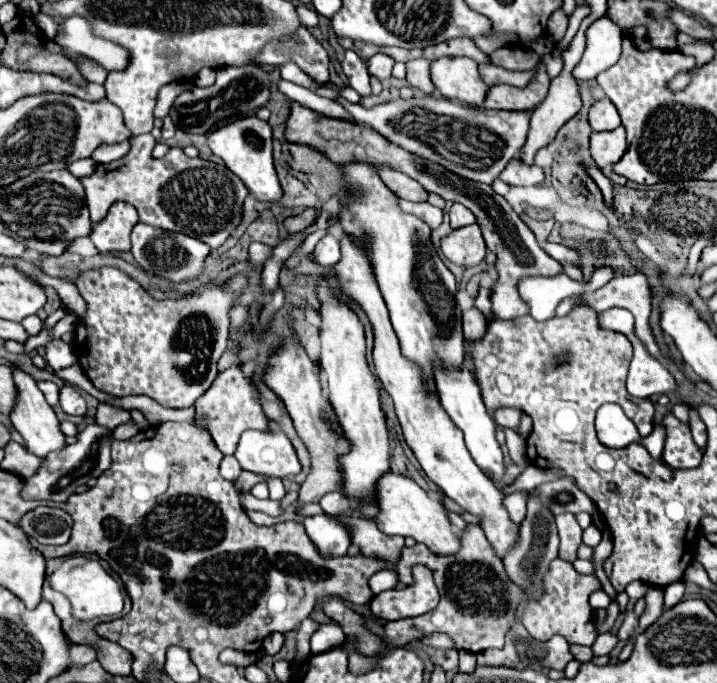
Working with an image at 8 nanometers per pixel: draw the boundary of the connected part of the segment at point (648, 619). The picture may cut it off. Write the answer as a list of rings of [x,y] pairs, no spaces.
[[[648,586],[648,592],[646,592],[644,600],[646,600],[646,608],[644,608],[644,614],[640,616],[640,632],[646,630],[652,622],[656,622],[658,616],[662,614],[662,608],[664,608],[664,592],[660,588]]]

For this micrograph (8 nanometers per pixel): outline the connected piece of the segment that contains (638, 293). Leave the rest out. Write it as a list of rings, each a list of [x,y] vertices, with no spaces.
[[[636,272],[632,276],[616,276],[612,278],[606,286],[602,286],[600,290],[596,292],[584,292],[584,294],[576,294],[576,296],[570,296],[570,298],[564,298],[558,308],[556,308],[556,316],[566,316],[566,312],[570,312],[570,308],[574,304],[586,304],[588,308],[596,308],[596,312],[602,312],[602,310],[608,310],[612,306],[620,306],[620,308],[626,308],[634,314],[634,334],[638,336],[638,340],[642,340],[642,344],[646,344],[646,350],[654,356],[654,358],[660,358],[660,346],[652,334],[652,328],[650,328],[650,310],[652,310],[652,288],[650,288],[650,282],[648,282],[648,276],[644,272]]]

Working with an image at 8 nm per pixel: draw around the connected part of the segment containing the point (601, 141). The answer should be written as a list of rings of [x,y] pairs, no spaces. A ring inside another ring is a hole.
[[[618,128],[614,132],[592,132],[590,136],[590,152],[598,168],[608,168],[622,158],[626,150],[626,128]]]

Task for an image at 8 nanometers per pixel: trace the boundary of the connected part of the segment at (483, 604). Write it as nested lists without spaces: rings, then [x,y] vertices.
[[[470,524],[462,534],[462,548],[454,556],[434,556],[424,544],[416,544],[412,548],[404,548],[398,562],[398,576],[404,584],[414,584],[412,568],[414,564],[422,564],[430,568],[434,574],[436,588],[440,590],[440,604],[436,610],[418,616],[389,621],[384,626],[383,641],[386,651],[396,646],[406,646],[422,634],[430,632],[446,632],[452,636],[458,650],[482,652],[486,648],[502,648],[504,634],[508,632],[518,602],[524,592],[506,578],[502,560],[494,554],[490,542],[486,540],[480,526]]]

